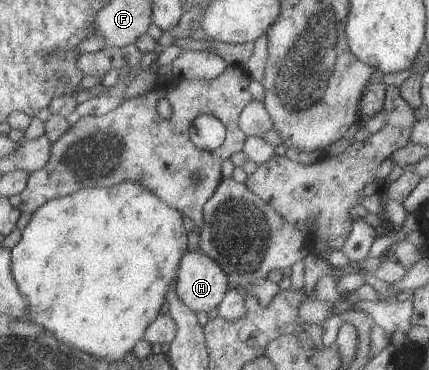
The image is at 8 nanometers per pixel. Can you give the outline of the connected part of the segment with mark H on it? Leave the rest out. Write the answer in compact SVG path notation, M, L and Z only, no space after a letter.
M202 249L184 254L176 293L191 310L212 313L230 288L226 270L213 257Z

